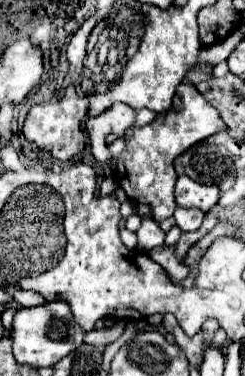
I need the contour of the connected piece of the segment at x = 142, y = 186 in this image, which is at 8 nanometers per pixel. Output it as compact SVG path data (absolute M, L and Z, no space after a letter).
M182 83L178 87L178 95L182 99L182 111L166 111L156 117L150 125L144 127L130 127L124 133L126 139L126 149L114 159L116 171L114 179L116 183L126 191L128 199L136 203L150 205L154 213L154 221L164 221L172 217L174 209L177 208L174 201L174 181L176 181L176 171L174 171L174 159L182 155L188 147L194 143L218 133L226 131L226 123L218 115L218 111L198 93L194 85Z

